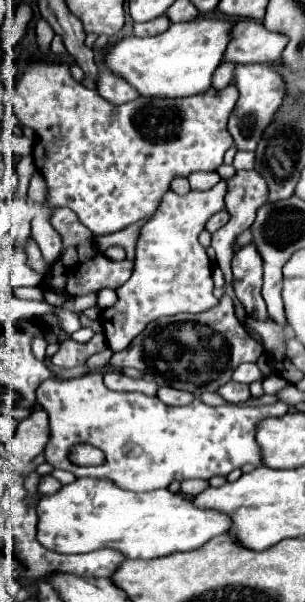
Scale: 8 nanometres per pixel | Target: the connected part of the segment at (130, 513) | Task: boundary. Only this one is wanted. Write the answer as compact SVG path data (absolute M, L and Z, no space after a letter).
M83 477L71 485L65 485L59 493L47 495L37 505L39 515L39 543L55 553L87 553L103 547L121 551L129 559L157 559L175 551L191 551L213 537L231 529L231 517L221 511L199 509L193 505L193 499L183 493L171 493L169 489L157 489L147 493L133 493L115 487L107 479Z

